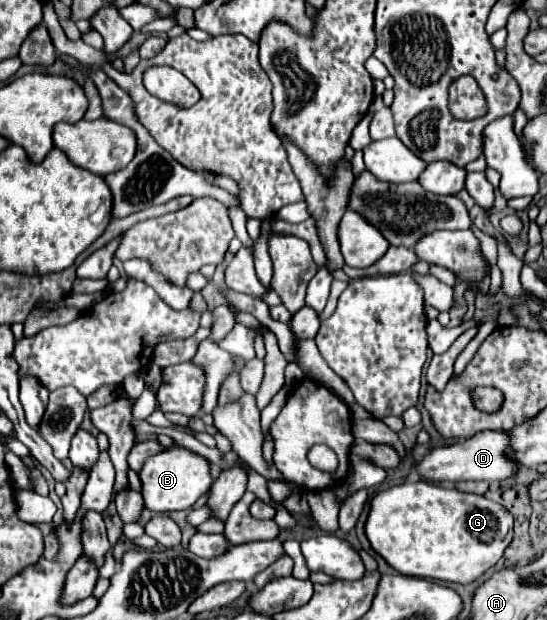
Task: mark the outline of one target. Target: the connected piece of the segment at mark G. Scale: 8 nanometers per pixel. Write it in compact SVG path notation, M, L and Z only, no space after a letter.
M419 480L403 482L399 486L379 492L371 500L371 510L365 522L365 534L371 548L381 558L385 558L385 562L399 574L469 584L475 582L487 568L497 564L505 548L511 544L513 516L505 506L487 500L485 496L465 494L455 488L445 488Z

